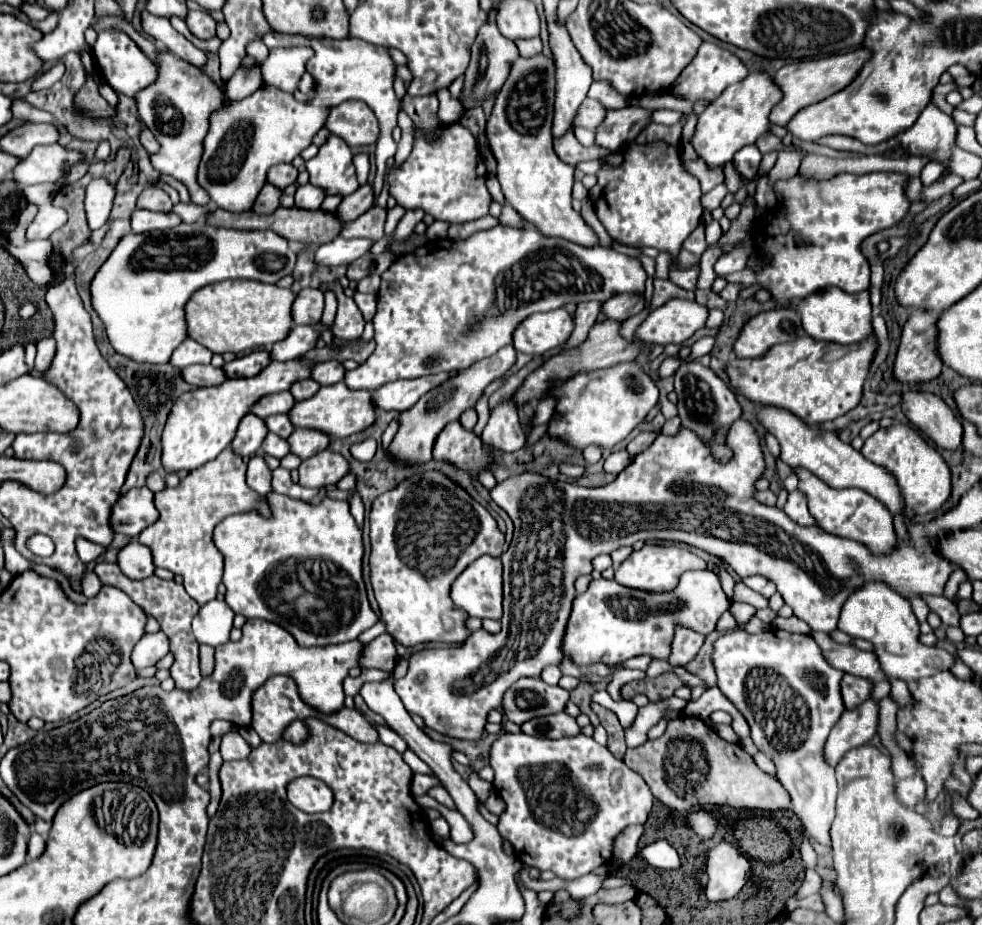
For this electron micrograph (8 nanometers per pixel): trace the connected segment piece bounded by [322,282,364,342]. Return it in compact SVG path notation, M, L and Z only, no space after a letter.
M332 282L332 284L324 284L322 290L328 290L332 288L336 298L338 298L338 312L336 312L336 320L334 320L334 338L340 338L340 340L346 340L346 342L352 342L352 340L358 340L362 336L362 330L364 330L364 318L362 318L362 312L358 310L356 302L348 296L344 296L342 288L338 282Z

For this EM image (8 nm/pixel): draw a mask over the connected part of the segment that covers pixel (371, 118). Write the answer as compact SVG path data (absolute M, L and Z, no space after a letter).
M344 102L330 110L326 128L346 140L350 148L374 146L378 142L378 118L364 102Z

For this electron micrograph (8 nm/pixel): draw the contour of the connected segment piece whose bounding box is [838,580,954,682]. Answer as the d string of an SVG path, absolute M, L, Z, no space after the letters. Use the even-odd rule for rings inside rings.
M880 580L866 582L848 596L848 600L842 606L838 630L854 638L870 640L874 644L874 652L878 654L882 670L890 680L902 678L906 682L912 682L918 678L928 678L938 670L950 670L950 666L954 664L954 656L950 652L940 650L936 646L928 648L918 642L920 630L910 600L902 598L896 590L892 590L886 582Z

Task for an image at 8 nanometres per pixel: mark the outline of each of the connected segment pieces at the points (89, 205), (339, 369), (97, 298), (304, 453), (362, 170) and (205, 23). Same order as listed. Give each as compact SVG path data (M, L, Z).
M98 178L88 184L84 204L86 204L86 216L88 216L90 230L96 230L102 224L106 224L110 210L112 210L114 196L116 196L116 190L106 178Z
M330 360L330 362L316 364L312 378L324 386L324 384L336 384L336 382L344 380L344 374L346 374L344 366L336 360Z
M180 224L176 228L164 232L146 232L146 234L126 234L104 266L92 280L92 306L98 312L104 328L108 332L110 344L120 354L126 354L138 362L168 362L172 352L188 338L188 324L186 324L186 304L192 294L206 284L230 280L230 278L246 278L276 284L280 278L292 274L296 264L296 254L290 248L288 240L274 234L274 232L242 232L242 230L228 230L210 224Z
M296 428L294 434L288 438L292 452L298 454L302 460L322 452L330 444L330 436L320 432L320 430L310 430L310 428Z
M356 154L354 156L354 166L356 166L356 174L358 174L358 182L366 184L368 180L368 172L370 172L370 160L366 154Z
M188 12L186 26L198 40L210 40L216 36L216 22L208 12Z

